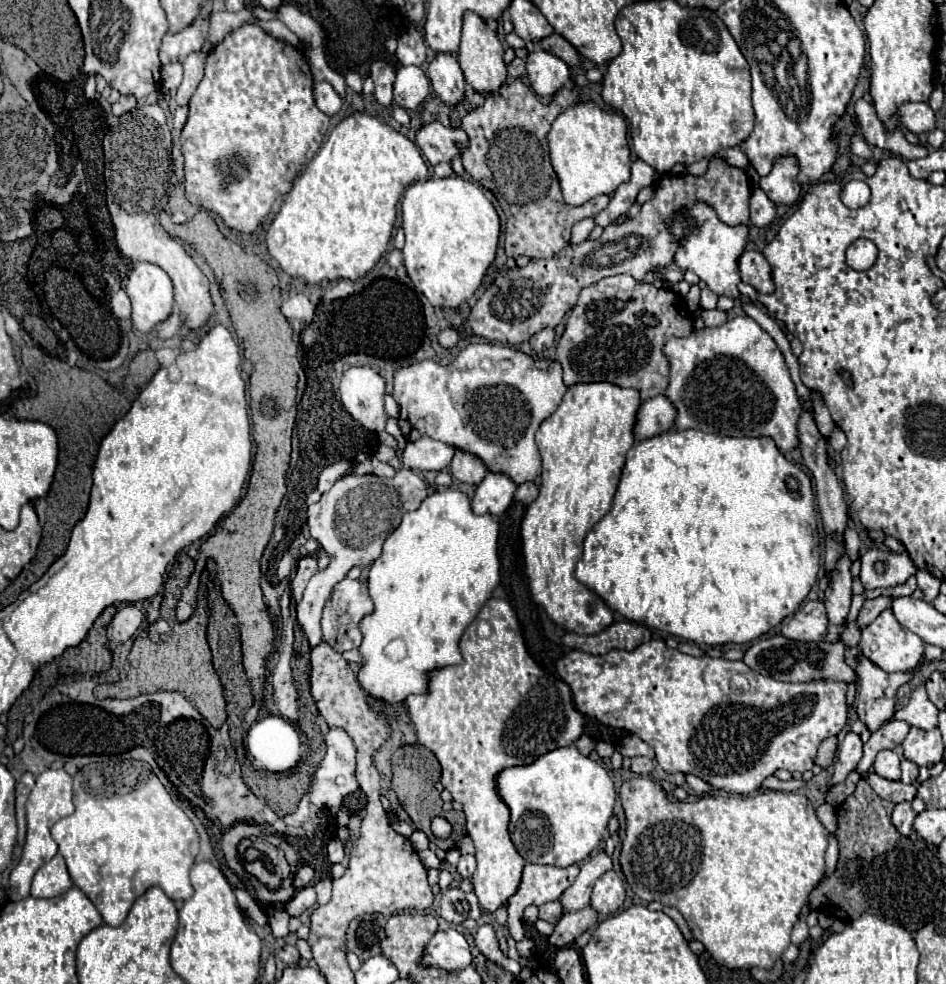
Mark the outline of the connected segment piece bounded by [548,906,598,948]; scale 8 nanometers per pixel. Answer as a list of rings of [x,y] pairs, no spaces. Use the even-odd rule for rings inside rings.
[[[586,906],[586,908],[578,910],[578,912],[564,914],[558,920],[556,930],[554,930],[554,934],[548,940],[550,940],[550,944],[562,948],[562,946],[572,944],[582,932],[590,930],[596,924],[598,924],[598,912],[592,906]]]

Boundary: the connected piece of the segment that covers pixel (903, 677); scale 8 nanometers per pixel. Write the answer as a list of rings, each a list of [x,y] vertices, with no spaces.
[[[866,656],[858,658],[858,720],[866,724],[870,732],[876,732],[894,714],[896,690],[912,678],[912,672],[884,672],[872,664]]]

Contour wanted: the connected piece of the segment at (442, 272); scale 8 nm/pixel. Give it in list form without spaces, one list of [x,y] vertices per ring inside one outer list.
[[[452,174],[448,178],[428,178],[424,182],[414,182],[406,188],[402,196],[402,230],[406,234],[406,244],[402,250],[404,266],[416,290],[422,292],[432,306],[456,308],[476,292],[486,268],[492,264],[500,236],[500,220],[482,188]]]

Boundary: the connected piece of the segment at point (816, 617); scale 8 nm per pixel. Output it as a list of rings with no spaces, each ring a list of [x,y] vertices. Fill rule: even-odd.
[[[820,600],[806,602],[798,608],[788,624],[782,626],[782,634],[790,640],[820,642],[826,636],[826,608]]]

